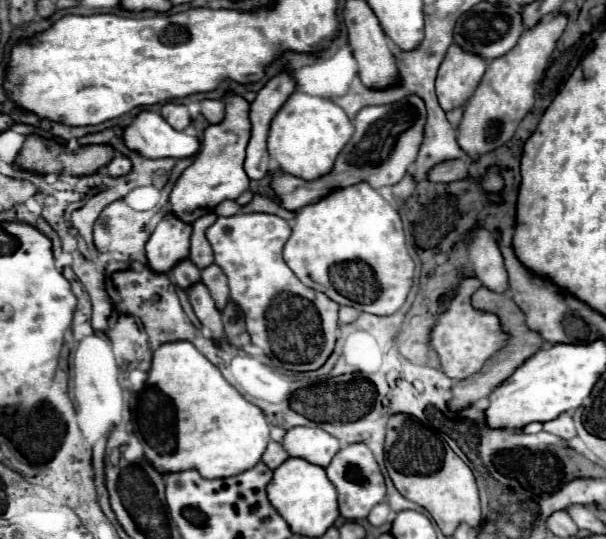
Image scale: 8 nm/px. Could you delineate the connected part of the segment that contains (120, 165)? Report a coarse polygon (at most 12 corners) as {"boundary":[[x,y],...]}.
{"boundary":[[118,156],[106,166],[110,176],[124,176],[132,168],[128,156]]}

